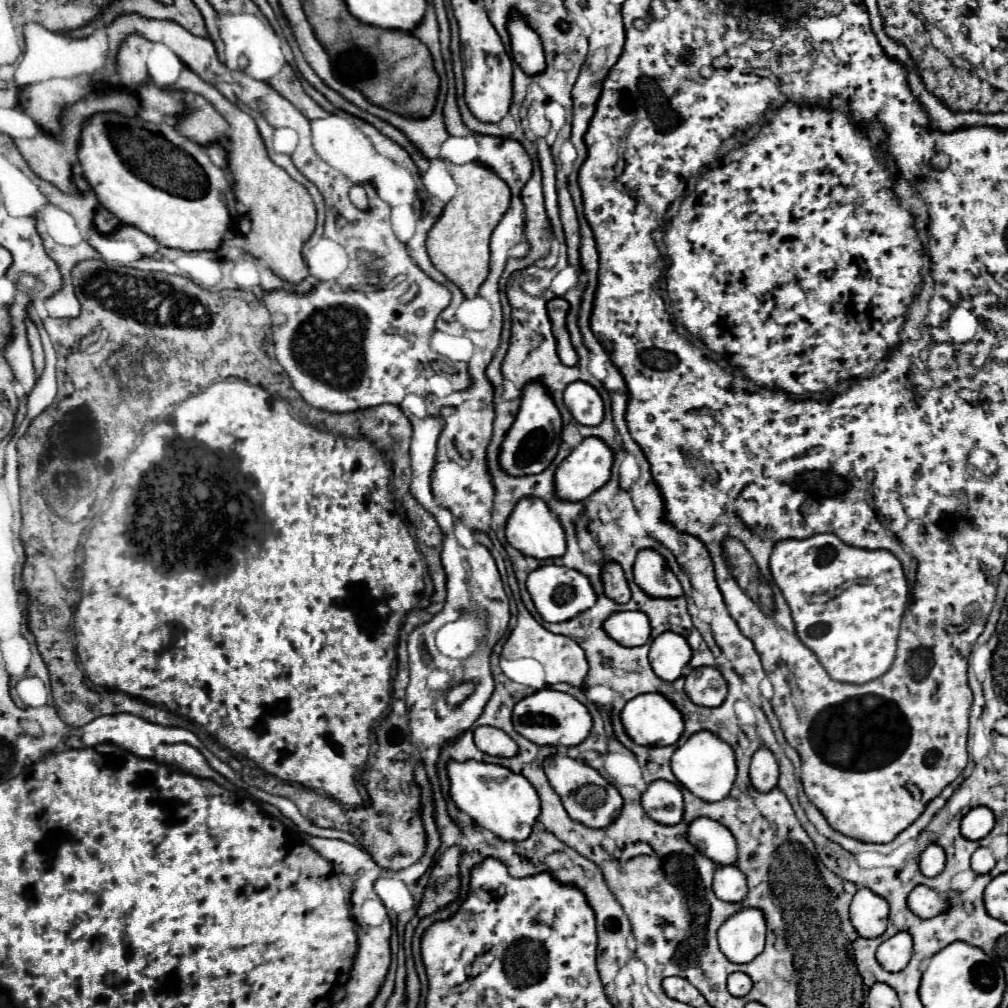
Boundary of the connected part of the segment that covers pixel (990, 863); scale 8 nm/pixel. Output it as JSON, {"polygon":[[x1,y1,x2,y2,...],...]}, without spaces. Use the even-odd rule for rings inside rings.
{"polygon":[[978,848,972,854,972,870,976,874,988,874,994,868,994,864,996,864,996,860,994,860,990,848]]}

